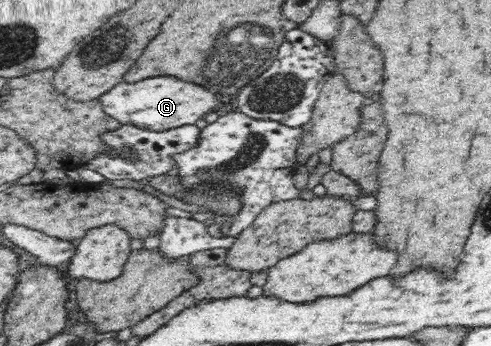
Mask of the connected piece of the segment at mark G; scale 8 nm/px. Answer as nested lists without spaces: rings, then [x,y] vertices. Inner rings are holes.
[[[167,76],[147,78],[135,84],[123,81],[101,96],[99,101],[107,117],[111,117],[120,126],[149,132],[165,132],[195,125],[211,111],[217,110],[219,105],[217,96],[213,96],[208,90]]]

